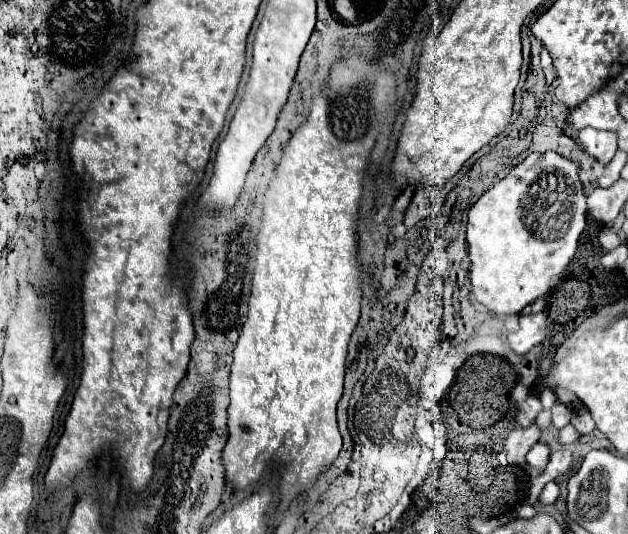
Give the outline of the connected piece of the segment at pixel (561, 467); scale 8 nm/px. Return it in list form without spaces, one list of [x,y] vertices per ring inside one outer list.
[[[555,450],[551,454],[551,460],[549,460],[547,468],[545,468],[545,482],[567,474],[571,464],[573,464],[573,454],[569,450]]]

